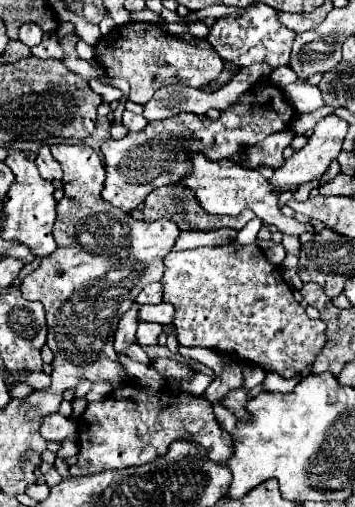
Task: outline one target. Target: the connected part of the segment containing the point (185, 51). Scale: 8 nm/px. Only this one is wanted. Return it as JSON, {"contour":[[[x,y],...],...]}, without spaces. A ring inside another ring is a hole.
{"contour":[[[131,22],[113,28],[95,46],[95,60],[105,70],[109,78],[125,78],[131,86],[129,100],[135,104],[145,104],[151,96],[167,84],[181,84],[191,88],[203,88],[219,76],[223,70],[223,60],[213,52],[207,40],[197,40],[193,44],[171,38],[157,24]]]}

